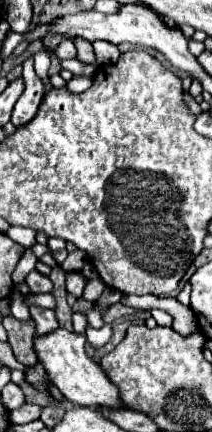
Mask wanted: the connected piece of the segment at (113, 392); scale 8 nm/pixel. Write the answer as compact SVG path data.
M57 329L45 337L35 337L35 351L39 361L45 365L45 371L53 385L65 395L67 401L81 407L107 407L107 409L125 409L125 403L119 399L119 389L109 381L99 363L95 363L85 353L85 335L71 333L67 329Z

